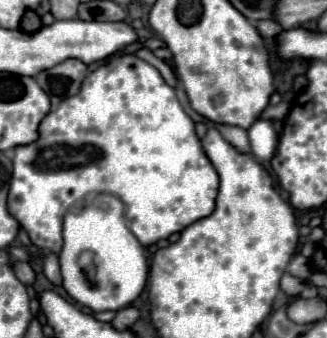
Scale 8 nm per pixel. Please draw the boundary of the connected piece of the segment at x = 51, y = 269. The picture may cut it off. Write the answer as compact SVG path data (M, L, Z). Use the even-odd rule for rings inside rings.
M49 253L45 259L43 259L43 273L45 277L53 283L53 285L61 285L61 271L59 271L59 259L55 253Z

